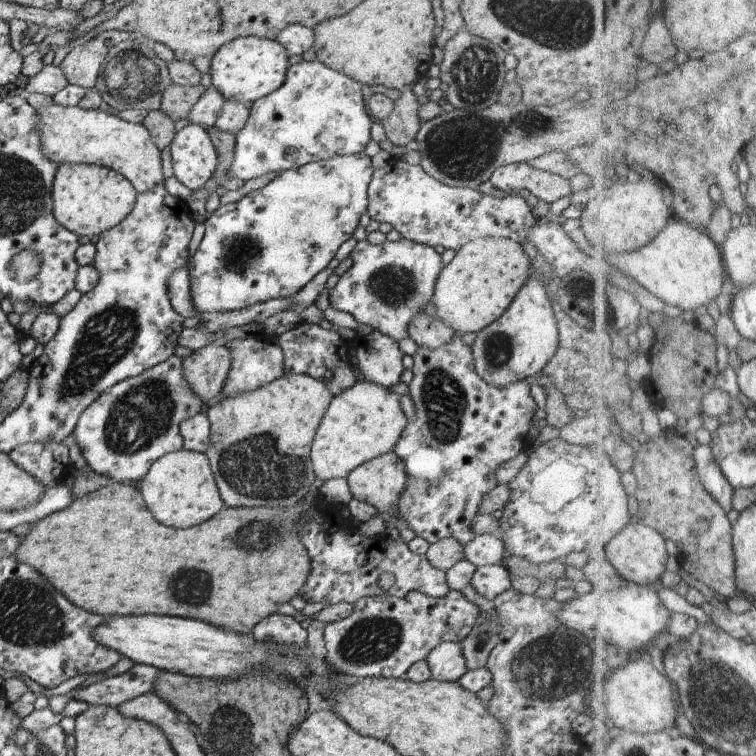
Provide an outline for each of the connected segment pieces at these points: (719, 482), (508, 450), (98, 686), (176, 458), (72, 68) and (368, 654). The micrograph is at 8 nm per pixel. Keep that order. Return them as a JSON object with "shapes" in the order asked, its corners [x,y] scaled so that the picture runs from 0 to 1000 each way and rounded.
{"shapes":[[[[923,587],[919,606],[923,611],[929,636],[933,639],[937,649],[963,676],[972,673],[975,647],[948,611],[944,593],[939,587]]],[[[601,439],[593,455],[587,455],[587,458],[575,463],[556,458],[553,463],[550,463],[550,468],[545,471],[549,476],[548,487],[545,488],[548,500],[545,500],[545,505],[541,508],[542,516],[540,516],[540,519],[545,525],[545,530],[548,530],[548,556],[534,566],[520,598],[536,615],[536,627],[538,631],[534,649],[528,657],[526,669],[528,683],[536,689],[536,696],[548,702],[554,712],[561,712],[569,721],[590,712],[602,713],[611,722],[611,730],[614,733],[614,724],[628,712],[628,706],[624,701],[624,690],[627,690],[630,681],[635,680],[635,669],[640,656],[646,655],[659,642],[655,623],[672,608],[679,608],[696,593],[694,586],[700,579],[701,558],[704,558],[704,553],[706,553],[706,548],[709,548],[706,540],[712,540],[712,537],[709,537],[709,532],[704,529],[701,513],[693,501],[664,512],[653,512],[643,503],[639,503],[630,491],[624,459],[619,458],[619,455],[611,450],[610,442],[611,440]]],[[[177,880],[173,886],[127,902],[114,910],[103,914],[99,923],[103,927],[112,927],[120,933],[139,933],[146,935],[156,935],[164,929],[176,926],[177,923],[204,915],[205,901],[213,894],[213,888],[194,880]]],[[[239,594],[221,599],[196,622],[183,643],[194,675],[214,693],[230,698],[250,698],[267,693],[290,680],[299,668],[280,628],[271,599]]],[[[165,41],[130,42],[116,56],[95,63],[78,89],[91,107],[91,112],[102,112],[114,119],[126,115],[143,69],[168,53],[169,48]]],[[[552,782],[540,786],[515,784],[515,788],[495,794],[483,790],[467,802],[467,810],[454,820],[431,827],[429,849],[431,873],[448,889],[464,897],[530,898],[549,878],[561,874],[583,851],[611,849],[624,837],[634,806],[619,796],[610,782],[594,782],[585,790],[566,790]]]]}

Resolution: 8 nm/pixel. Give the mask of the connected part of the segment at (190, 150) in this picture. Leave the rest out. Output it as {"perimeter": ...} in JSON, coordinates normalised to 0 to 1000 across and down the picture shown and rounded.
{"perimeter":[[[237,164],[225,200],[230,234],[243,246],[259,253],[280,235],[287,202],[274,172],[266,165]]]}

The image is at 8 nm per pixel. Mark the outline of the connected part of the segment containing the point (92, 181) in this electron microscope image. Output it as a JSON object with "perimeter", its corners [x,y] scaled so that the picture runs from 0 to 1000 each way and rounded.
{"perimeter":[[[79,218],[70,237],[69,282],[75,296],[101,311],[132,311],[157,296],[177,274],[181,253],[159,228],[126,218]]]}

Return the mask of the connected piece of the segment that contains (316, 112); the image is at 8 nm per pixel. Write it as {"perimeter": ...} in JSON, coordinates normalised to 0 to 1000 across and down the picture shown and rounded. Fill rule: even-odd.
{"perimeter":[[[421,79],[384,86],[376,112],[329,140],[327,164],[311,177],[302,233],[327,239],[357,228],[370,230],[440,208],[481,202],[495,159],[483,143],[479,114]]]}

